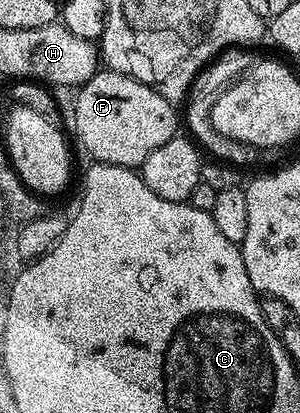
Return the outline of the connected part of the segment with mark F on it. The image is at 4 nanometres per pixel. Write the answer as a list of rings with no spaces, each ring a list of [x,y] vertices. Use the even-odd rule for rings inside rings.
[[[107,69],[97,70],[75,95],[76,135],[97,163],[139,168],[158,145],[166,145],[166,141],[178,134],[174,104],[128,75]]]

